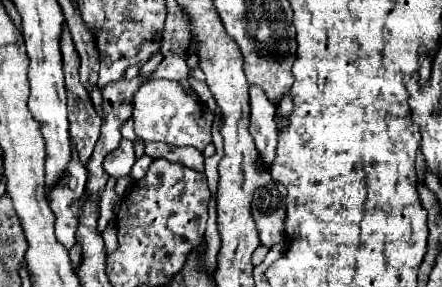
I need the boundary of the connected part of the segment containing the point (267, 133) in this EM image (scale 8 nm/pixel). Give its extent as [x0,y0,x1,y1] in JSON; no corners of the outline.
[249,86,277,164]

